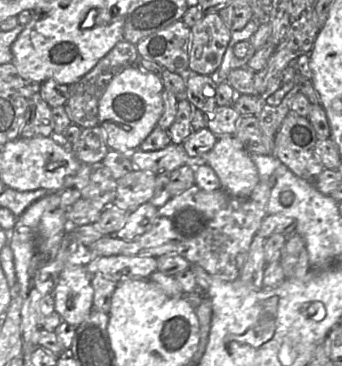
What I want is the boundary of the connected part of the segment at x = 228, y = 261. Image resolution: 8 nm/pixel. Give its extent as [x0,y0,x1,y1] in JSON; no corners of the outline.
[83,181,270,281]

